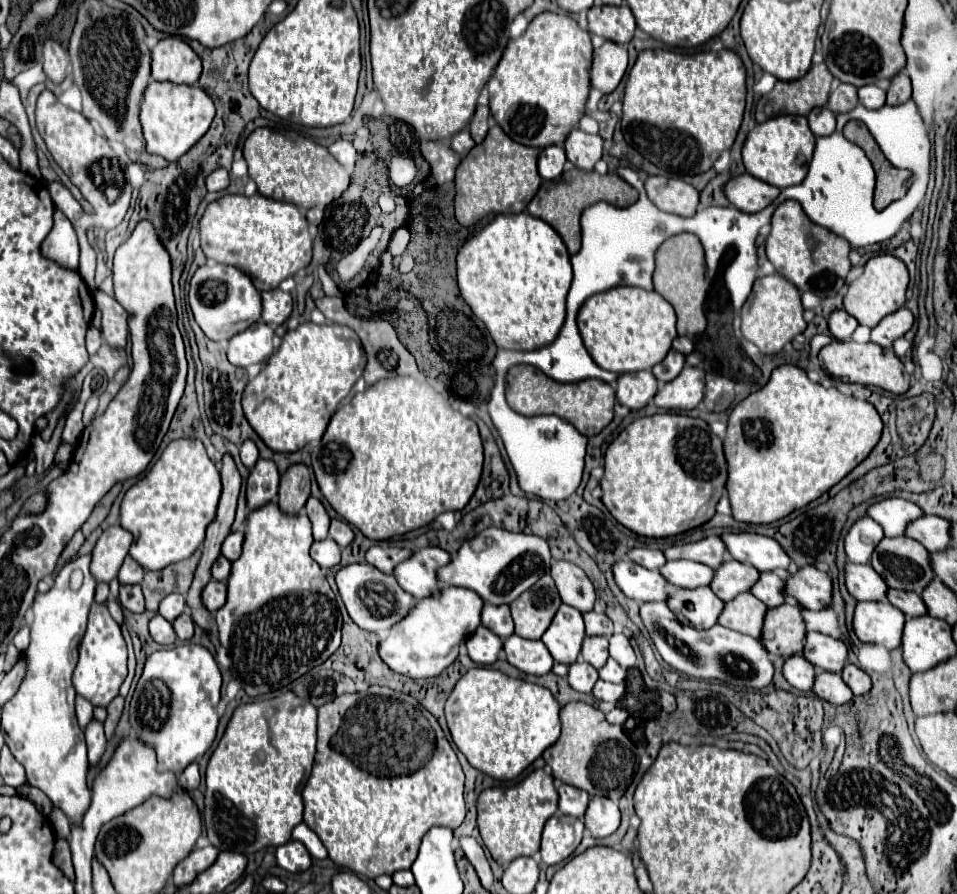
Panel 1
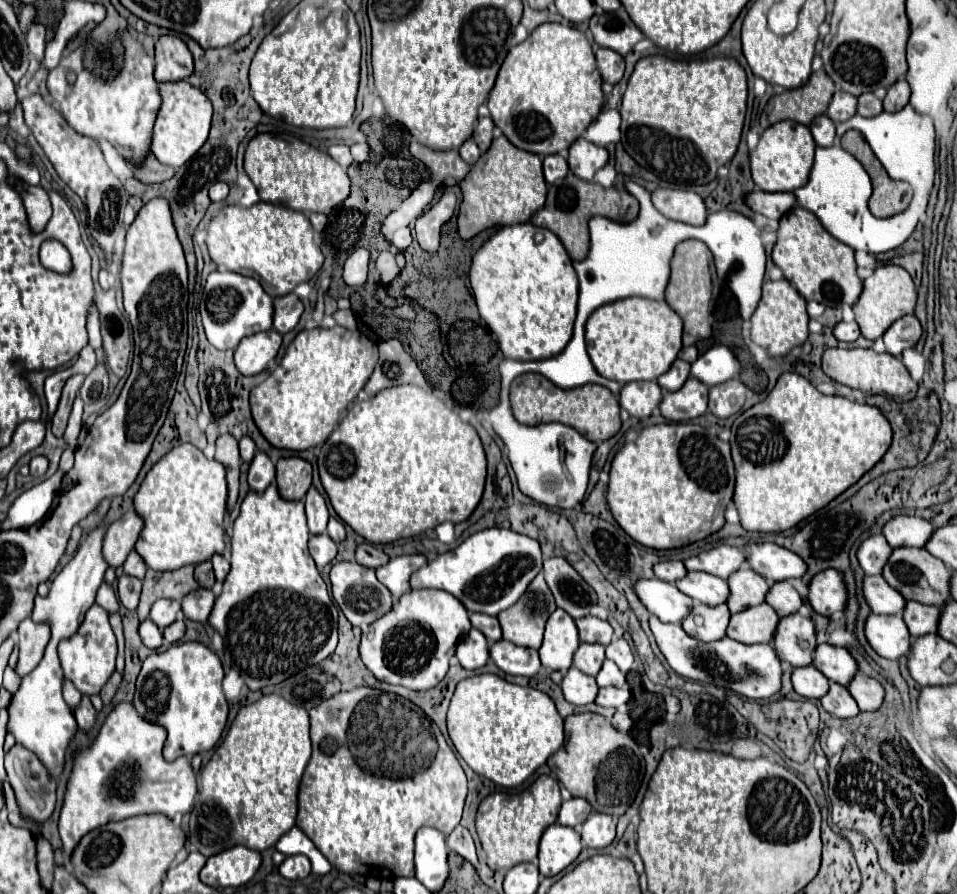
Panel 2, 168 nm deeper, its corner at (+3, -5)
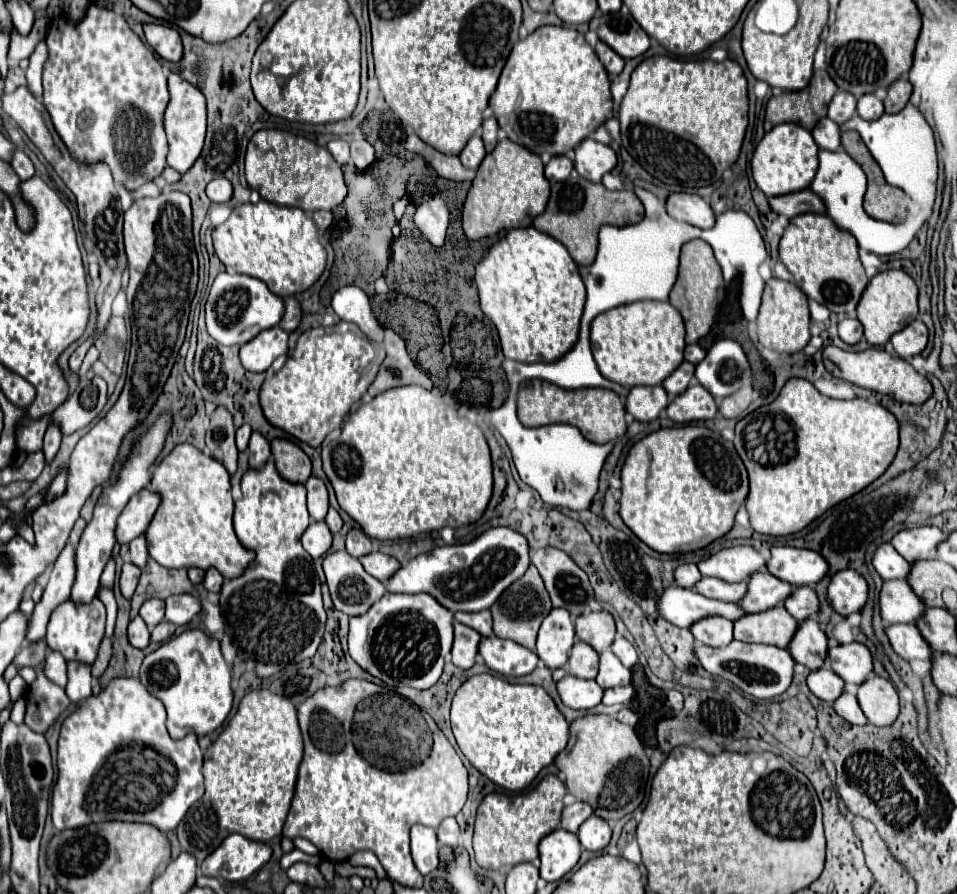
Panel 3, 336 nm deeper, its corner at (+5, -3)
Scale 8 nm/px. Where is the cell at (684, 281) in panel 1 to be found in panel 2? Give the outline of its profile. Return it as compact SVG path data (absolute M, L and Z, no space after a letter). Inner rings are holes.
M686 240L680 242L674 250L672 262L670 262L670 280L666 286L666 302L668 306L682 318L684 322L684 346L690 346L698 340L704 340L710 336L710 298L712 298L712 252L704 242L698 240Z

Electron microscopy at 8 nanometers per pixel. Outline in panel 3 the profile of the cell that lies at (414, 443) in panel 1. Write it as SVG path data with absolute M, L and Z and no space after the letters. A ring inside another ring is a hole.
M404 386L404 388L386 390L386 392L378 394L372 402L362 404L356 412L350 414L348 422L342 426L340 440L342 442L330 442L328 446L322 448L322 466L324 466L328 480L334 486L340 508L344 512L348 512L348 516L354 518L370 538L398 540L398 538L410 538L410 536L430 532L430 530L440 530L444 526L460 528L460 526L480 520L480 516L484 514L484 510L492 498L492 482L494 482L492 480L492 458L490 458L490 448L488 448L488 442L486 442L482 430L476 424L472 424L468 418L460 416L454 408L444 404L438 394L434 394L422 386Z

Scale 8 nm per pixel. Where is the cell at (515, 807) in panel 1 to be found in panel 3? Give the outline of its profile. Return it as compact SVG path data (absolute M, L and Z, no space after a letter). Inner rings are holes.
M554 774L542 778L540 784L530 792L488 794L478 806L478 816L476 816L476 830L474 830L476 862L486 870L500 870L500 866L516 866L522 862L536 860L540 840L560 828L564 794L566 786Z

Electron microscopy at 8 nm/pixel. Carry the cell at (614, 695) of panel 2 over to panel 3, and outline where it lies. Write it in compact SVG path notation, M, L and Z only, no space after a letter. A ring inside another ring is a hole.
M620 686L620 688L610 688L604 692L604 698L602 698L602 704L628 704L632 700L632 694L634 694L634 688L632 686Z

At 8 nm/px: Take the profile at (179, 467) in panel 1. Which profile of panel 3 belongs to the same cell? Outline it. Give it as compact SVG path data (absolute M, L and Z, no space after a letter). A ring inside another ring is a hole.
M180 444L154 468L150 488L158 492L162 498L160 508L146 530L148 552L158 564L162 564L164 568L192 568L192 566L202 570L216 568L228 580L238 578L248 568L248 564L254 560L256 554L240 544L232 528L234 500L230 494L230 474L220 462L206 456L192 444Z

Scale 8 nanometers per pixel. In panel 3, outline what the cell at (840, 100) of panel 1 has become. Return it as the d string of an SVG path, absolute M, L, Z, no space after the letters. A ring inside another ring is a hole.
M840 90L828 106L828 118L834 120L836 124L848 122L848 118L852 118L854 112L856 112L856 96L852 96L844 90Z

